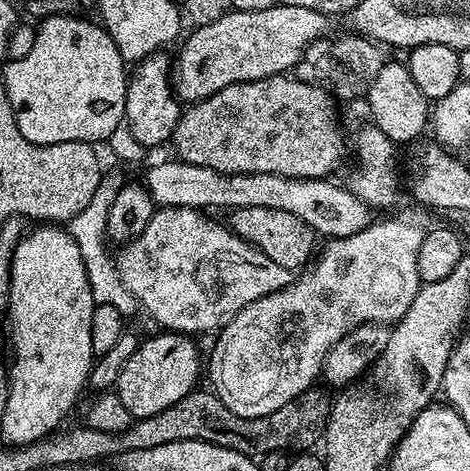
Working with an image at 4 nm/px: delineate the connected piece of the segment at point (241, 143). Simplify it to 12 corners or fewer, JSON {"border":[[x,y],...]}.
{"border":[[284,74],[182,113],[174,155],[236,176],[322,180],[337,101]]}

